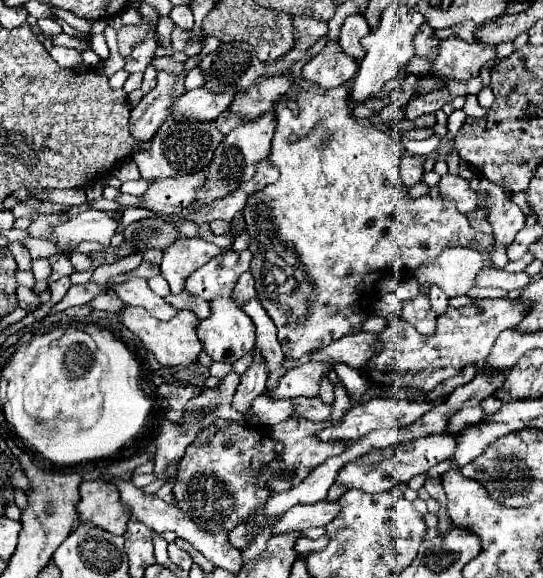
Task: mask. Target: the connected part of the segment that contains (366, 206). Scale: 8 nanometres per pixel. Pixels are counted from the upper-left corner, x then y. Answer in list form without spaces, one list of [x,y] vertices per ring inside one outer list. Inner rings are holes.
[[[294,83],[282,97],[280,103],[276,103],[272,115],[276,121],[276,133],[272,139],[272,151],[268,155],[268,161],[280,171],[280,179],[274,185],[266,185],[262,191],[256,191],[248,197],[246,205],[244,205],[244,219],[246,219],[246,231],[250,235],[250,245],[248,249],[252,251],[252,265],[250,271],[254,275],[256,281],[256,293],[258,293],[258,301],[262,303],[262,307],[266,309],[266,313],[270,315],[270,319],[274,321],[274,325],[278,327],[278,341],[282,345],[284,355],[290,355],[294,359],[316,351],[318,347],[326,347],[326,343],[332,343],[344,335],[350,333],[358,333],[362,327],[362,321],[368,317],[368,307],[370,307],[370,297],[372,297],[372,289],[376,279],[380,279],[380,275],[388,269],[399,272],[403,268],[415,269],[416,267],[426,263],[426,259],[438,255],[438,251],[442,251],[444,247],[470,247],[470,249],[482,250],[494,243],[493,234],[484,234],[470,227],[466,215],[454,211],[454,207],[450,207],[450,203],[446,203],[446,199],[442,197],[422,197],[422,199],[412,199],[406,193],[406,185],[402,183],[400,175],[398,175],[398,163],[404,155],[404,149],[398,141],[394,141],[390,135],[386,135],[380,129],[374,127],[364,127],[360,125],[354,117],[352,111],[348,107],[348,91],[344,85],[334,87],[334,89],[326,89],[324,93],[318,93],[318,85],[316,83],[306,83],[304,87],[300,83]],[[290,99],[296,101],[298,105],[298,113],[294,113],[292,109],[288,109],[284,103],[288,103]]]

